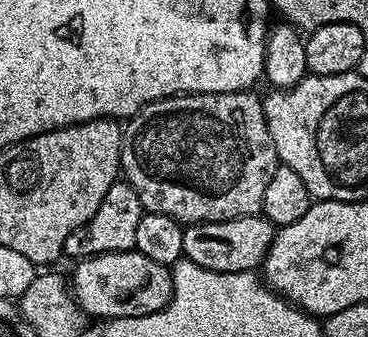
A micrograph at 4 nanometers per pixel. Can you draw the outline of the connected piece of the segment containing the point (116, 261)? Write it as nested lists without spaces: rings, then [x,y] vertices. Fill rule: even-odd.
[[[136,249],[127,252],[107,252],[105,255],[89,256],[80,259],[71,277],[72,295],[80,308],[90,317],[97,316],[100,320],[117,317],[141,317],[156,313],[171,301],[172,276],[170,267],[155,260],[150,260]]]

